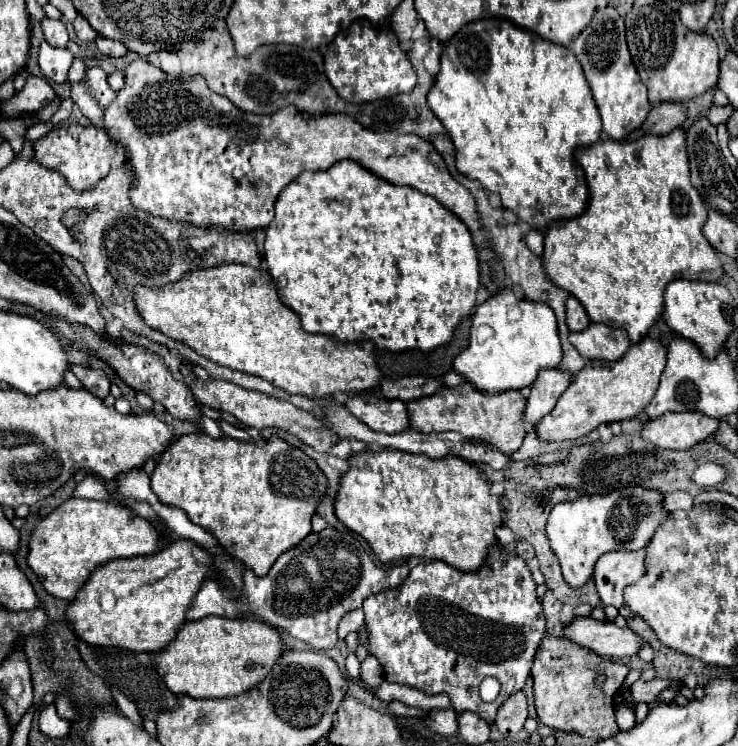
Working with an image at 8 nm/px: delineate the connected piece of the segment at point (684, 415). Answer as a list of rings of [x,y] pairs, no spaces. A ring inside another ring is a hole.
[[[668,412],[644,422],[642,436],[658,448],[688,450],[718,432],[720,420],[696,412]]]

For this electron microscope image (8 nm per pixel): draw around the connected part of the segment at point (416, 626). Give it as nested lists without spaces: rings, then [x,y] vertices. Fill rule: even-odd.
[[[498,546],[488,552],[486,562],[474,572],[462,572],[442,560],[420,562],[398,588],[366,598],[362,610],[370,630],[370,652],[382,664],[386,680],[408,684],[428,696],[448,694],[456,712],[476,712],[486,722],[494,722],[498,706],[512,692],[524,688],[534,654],[546,634],[546,618],[528,562]],[[486,676],[500,680],[500,694],[494,702],[484,702],[478,692]]]

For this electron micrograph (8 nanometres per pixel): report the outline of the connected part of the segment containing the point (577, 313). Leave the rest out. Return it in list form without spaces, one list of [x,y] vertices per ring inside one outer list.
[[[570,296],[566,300],[566,324],[572,332],[582,332],[590,324],[590,318],[588,318],[584,306],[574,296]]]

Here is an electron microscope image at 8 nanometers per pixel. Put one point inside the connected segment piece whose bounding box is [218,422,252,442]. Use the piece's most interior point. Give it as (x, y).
(231, 431)

